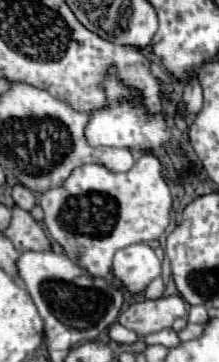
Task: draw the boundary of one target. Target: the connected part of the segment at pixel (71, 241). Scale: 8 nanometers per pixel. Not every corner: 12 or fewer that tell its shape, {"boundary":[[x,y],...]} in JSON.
{"boundary":[[153,155],[77,167],[41,195],[43,223],[93,277],[157,241],[173,197]]}

